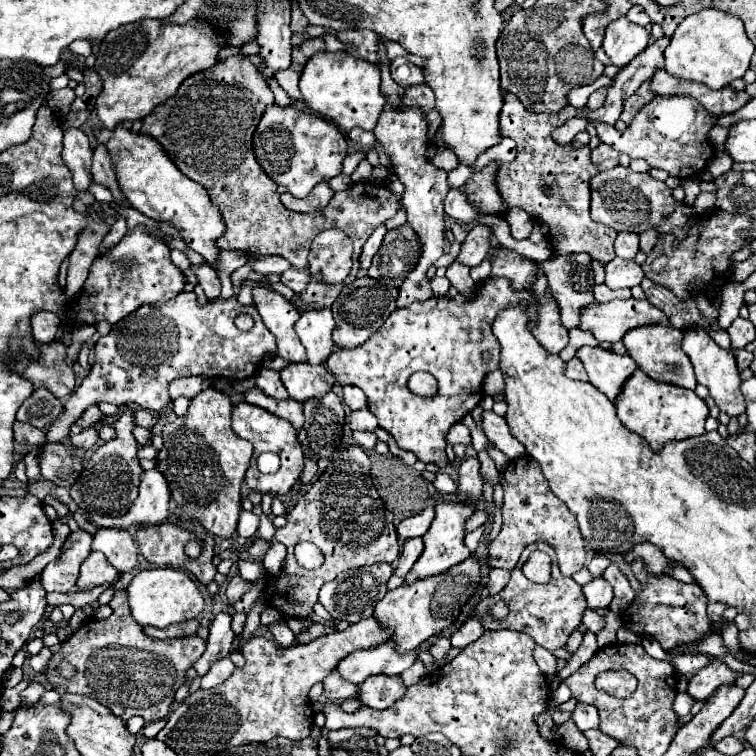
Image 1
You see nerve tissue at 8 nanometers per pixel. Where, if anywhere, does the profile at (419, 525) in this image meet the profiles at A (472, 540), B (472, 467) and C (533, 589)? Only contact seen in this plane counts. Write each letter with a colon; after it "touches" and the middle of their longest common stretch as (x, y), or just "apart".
A: apart
B: apart
C: apart

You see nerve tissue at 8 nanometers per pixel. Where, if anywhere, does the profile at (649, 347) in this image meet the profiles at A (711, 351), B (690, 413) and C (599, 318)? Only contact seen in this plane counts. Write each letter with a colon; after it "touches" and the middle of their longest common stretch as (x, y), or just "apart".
A: touches (688, 357)
B: touches (663, 382)
C: touches (645, 325)

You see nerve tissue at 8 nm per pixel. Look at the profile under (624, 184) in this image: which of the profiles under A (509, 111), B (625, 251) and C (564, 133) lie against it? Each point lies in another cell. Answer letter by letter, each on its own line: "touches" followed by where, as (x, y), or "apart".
A: touches (590, 210)
B: touches (628, 231)
C: apart

